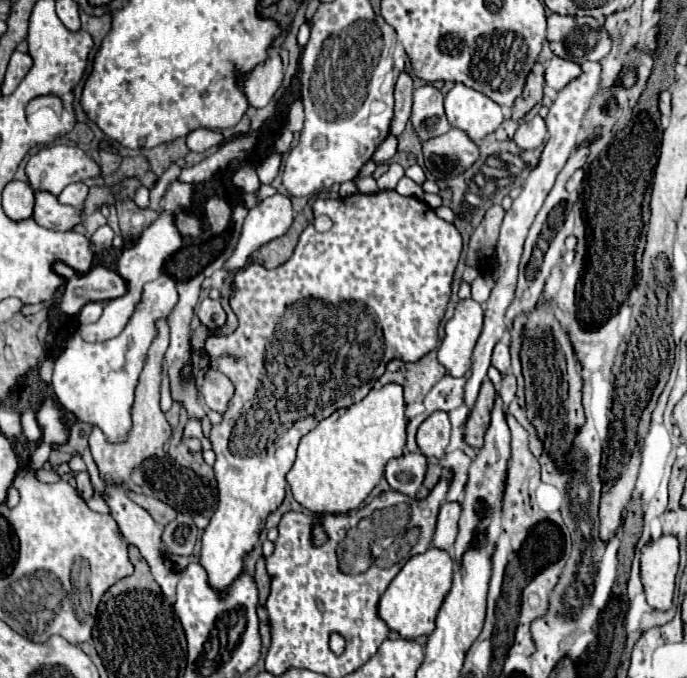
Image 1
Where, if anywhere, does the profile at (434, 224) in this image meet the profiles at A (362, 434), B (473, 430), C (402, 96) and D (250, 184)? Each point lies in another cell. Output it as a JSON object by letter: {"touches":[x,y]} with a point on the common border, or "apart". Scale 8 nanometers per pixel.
{"A":{"touches":[307,433]},"B":"apart","C":"apart","D":"apart"}

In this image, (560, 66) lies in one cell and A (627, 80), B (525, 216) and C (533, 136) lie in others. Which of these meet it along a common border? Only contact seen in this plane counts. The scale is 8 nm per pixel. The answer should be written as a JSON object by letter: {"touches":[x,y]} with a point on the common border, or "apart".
{"A":"apart","B":{"touches":[572,80]},"C":"apart"}

